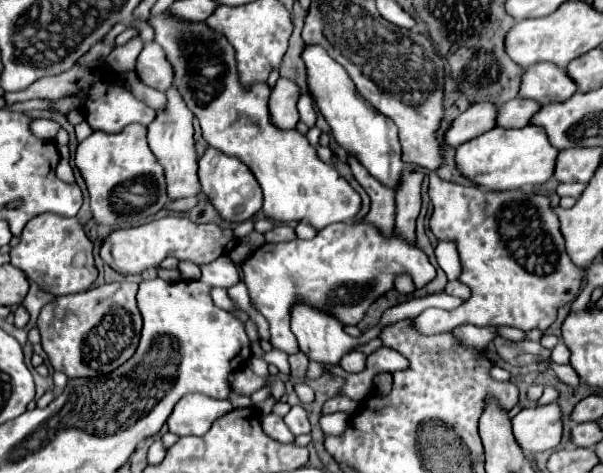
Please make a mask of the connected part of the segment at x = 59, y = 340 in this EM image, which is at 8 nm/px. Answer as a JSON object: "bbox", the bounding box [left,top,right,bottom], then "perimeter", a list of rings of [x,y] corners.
{"bbox":[38,281,142,377],"perimeter":[[[120,281],[82,293],[59,296],[44,305],[38,317],[38,329],[52,367],[68,377],[94,377],[106,375],[126,363],[138,347],[142,329],[136,291],[136,283]]]}

